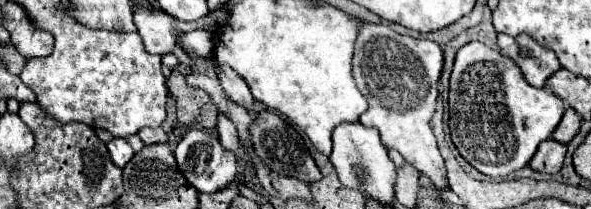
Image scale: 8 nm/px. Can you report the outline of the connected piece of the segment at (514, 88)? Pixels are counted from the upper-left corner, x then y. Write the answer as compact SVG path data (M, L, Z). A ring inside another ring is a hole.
M479 41L467 43L457 53L451 73L449 109L451 141L469 165L489 177L505 177L523 169L539 143L551 137L565 111L559 97L529 85L511 59Z

